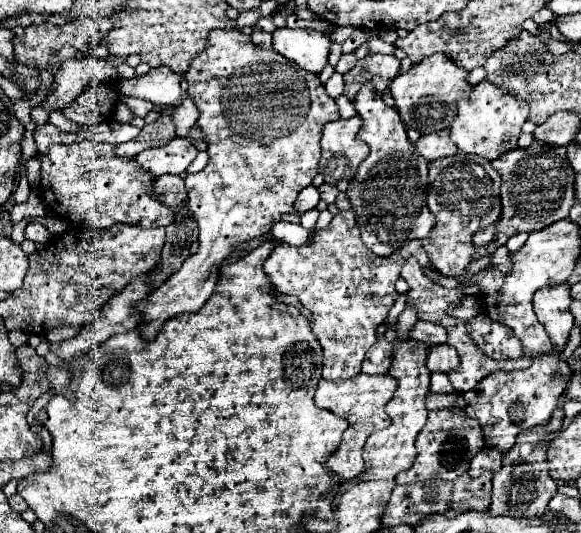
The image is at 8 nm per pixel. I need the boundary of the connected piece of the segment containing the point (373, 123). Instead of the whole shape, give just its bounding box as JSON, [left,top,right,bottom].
[348,84,436,256]

